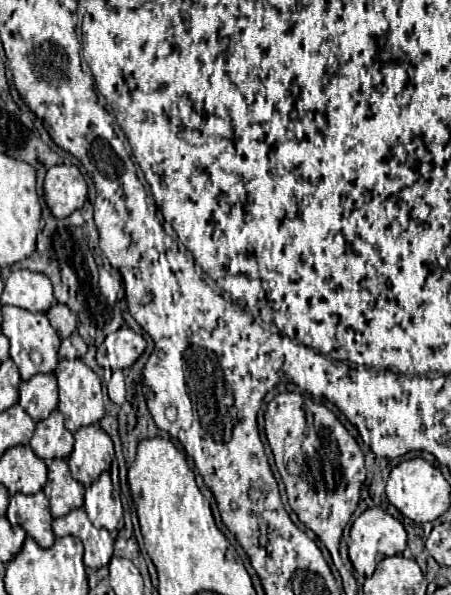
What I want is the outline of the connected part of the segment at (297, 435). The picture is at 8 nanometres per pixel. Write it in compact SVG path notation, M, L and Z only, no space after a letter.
M281 392L267 404L265 434L293 512L317 534L331 554L339 554L343 528L357 508L365 480L359 444L327 406L315 404L299 392Z

